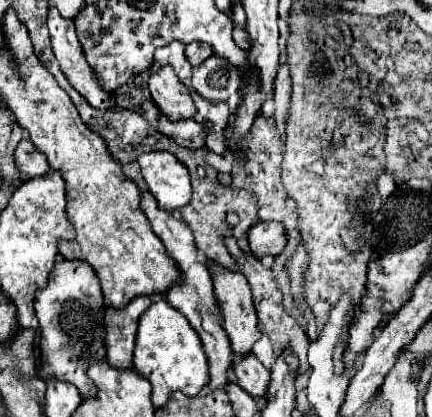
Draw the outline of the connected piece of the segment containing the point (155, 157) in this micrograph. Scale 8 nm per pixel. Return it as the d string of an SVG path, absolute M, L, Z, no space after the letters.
M151 151L143 153L137 163L141 165L141 175L145 179L147 189L153 193L153 197L159 203L159 209L163 211L173 211L191 201L191 183L189 183L189 171L187 167L169 151Z

